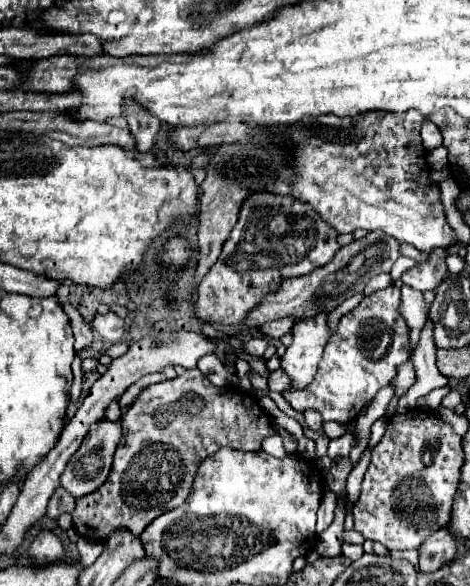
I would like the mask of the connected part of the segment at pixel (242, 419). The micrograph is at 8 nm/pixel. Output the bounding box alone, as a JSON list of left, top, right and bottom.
[73,368,273,542]

